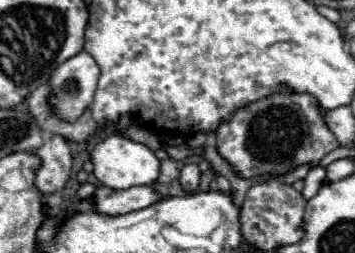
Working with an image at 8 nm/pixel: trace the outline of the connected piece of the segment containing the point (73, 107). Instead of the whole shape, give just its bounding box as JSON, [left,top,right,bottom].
[49,51,99,121]

